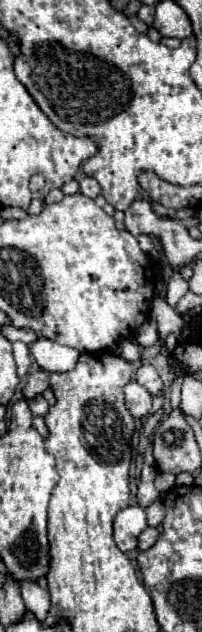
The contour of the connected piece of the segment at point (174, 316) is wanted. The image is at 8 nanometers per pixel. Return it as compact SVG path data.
M157 296L153 300L153 308L151 308L151 318L157 320L157 326L159 326L159 336L161 336L161 342L165 342L165 338L173 332L179 332L181 326L183 326L183 320L181 316L165 302L165 298Z

